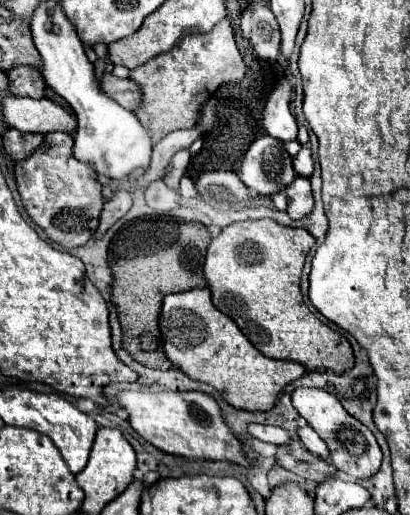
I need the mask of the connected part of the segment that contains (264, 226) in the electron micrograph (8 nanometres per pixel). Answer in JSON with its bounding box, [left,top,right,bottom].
[204,219,354,375]

